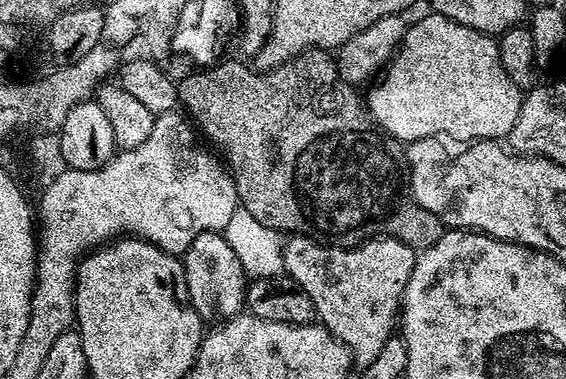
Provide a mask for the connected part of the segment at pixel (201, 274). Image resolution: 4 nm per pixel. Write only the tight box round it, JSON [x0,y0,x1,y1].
[182,230,246,320]

